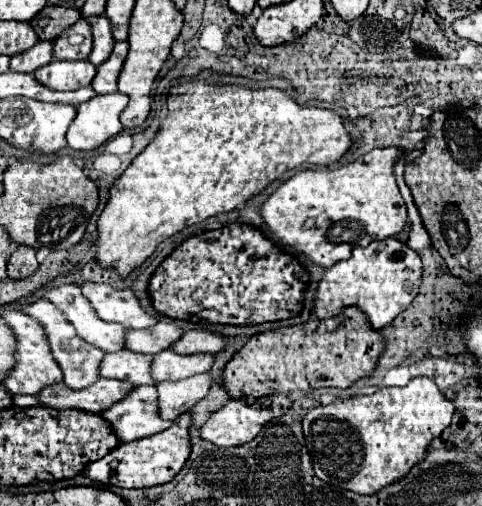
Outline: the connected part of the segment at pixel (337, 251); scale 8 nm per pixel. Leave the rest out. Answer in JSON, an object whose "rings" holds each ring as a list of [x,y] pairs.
{"rings":[[[376,147],[370,153],[358,157],[354,163],[348,163],[340,169],[306,169],[298,171],[292,179],[282,183],[276,193],[262,205],[262,217],[270,231],[288,247],[304,253],[310,261],[318,263],[320,267],[332,267],[338,261],[346,261],[354,245],[366,247],[376,239],[386,239],[398,235],[408,221],[406,203],[400,195],[394,165],[404,155],[398,147]]]}

